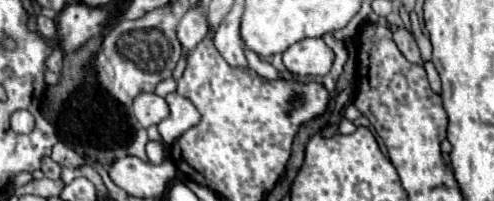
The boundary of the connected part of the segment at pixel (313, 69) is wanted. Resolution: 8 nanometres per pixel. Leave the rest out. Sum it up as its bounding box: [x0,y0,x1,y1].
[283,38,333,76]

